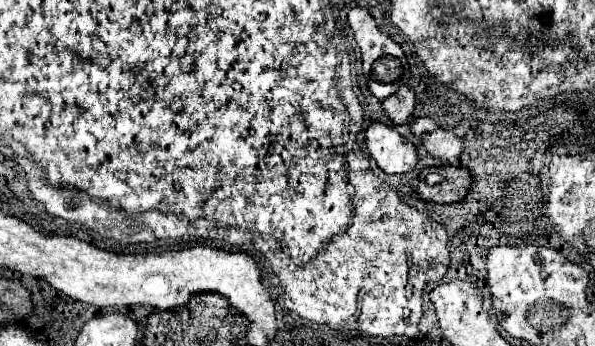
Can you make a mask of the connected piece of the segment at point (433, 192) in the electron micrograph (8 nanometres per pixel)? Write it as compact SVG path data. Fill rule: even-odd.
M441 165L441 167L429 167L419 173L419 185L417 193L421 199L429 203L457 203L461 201L471 187L471 175L467 169L453 167L453 165ZM429 173L441 173L443 181L429 185L425 177Z

